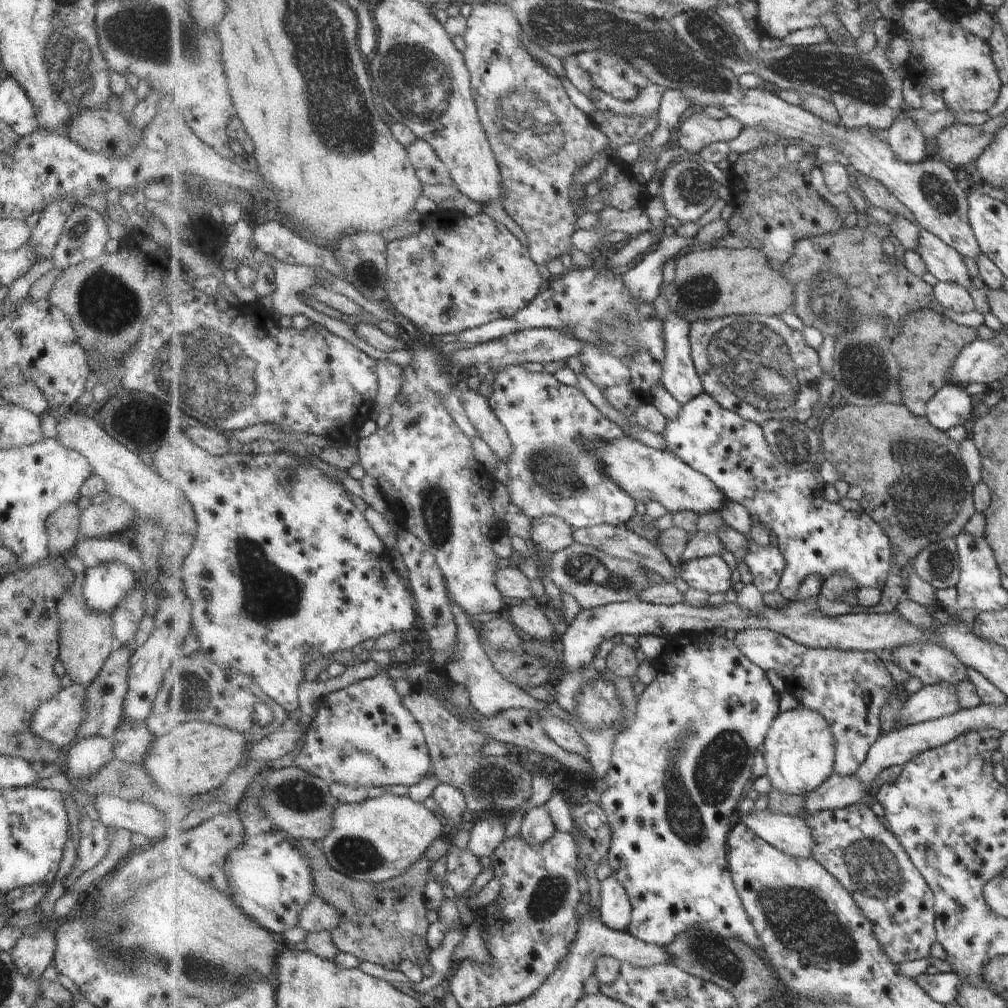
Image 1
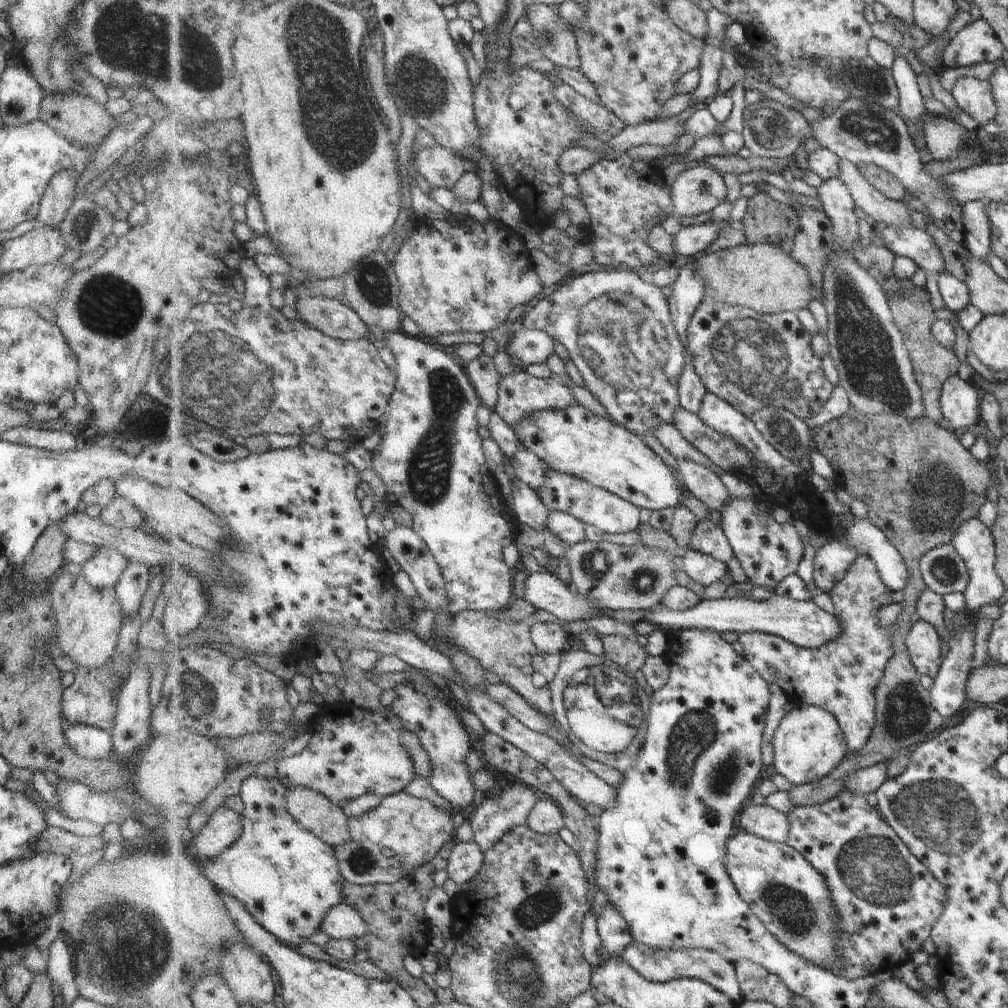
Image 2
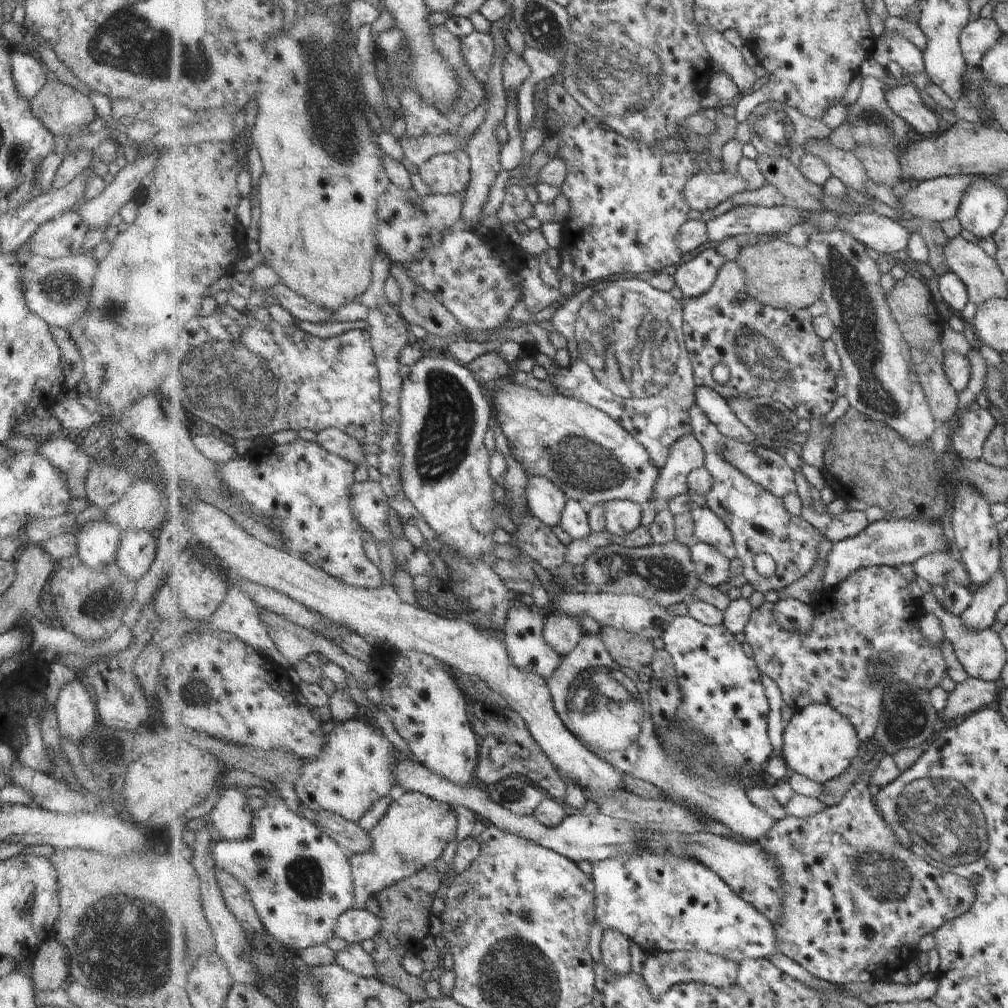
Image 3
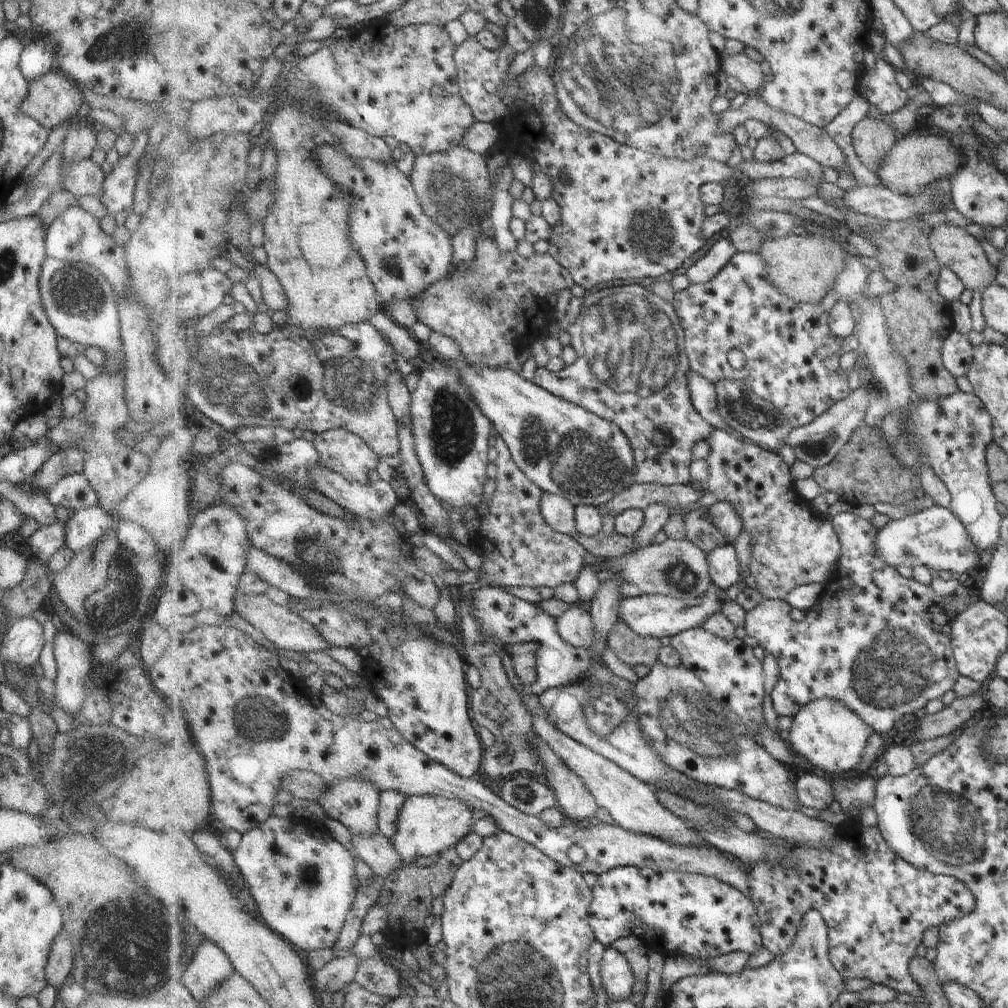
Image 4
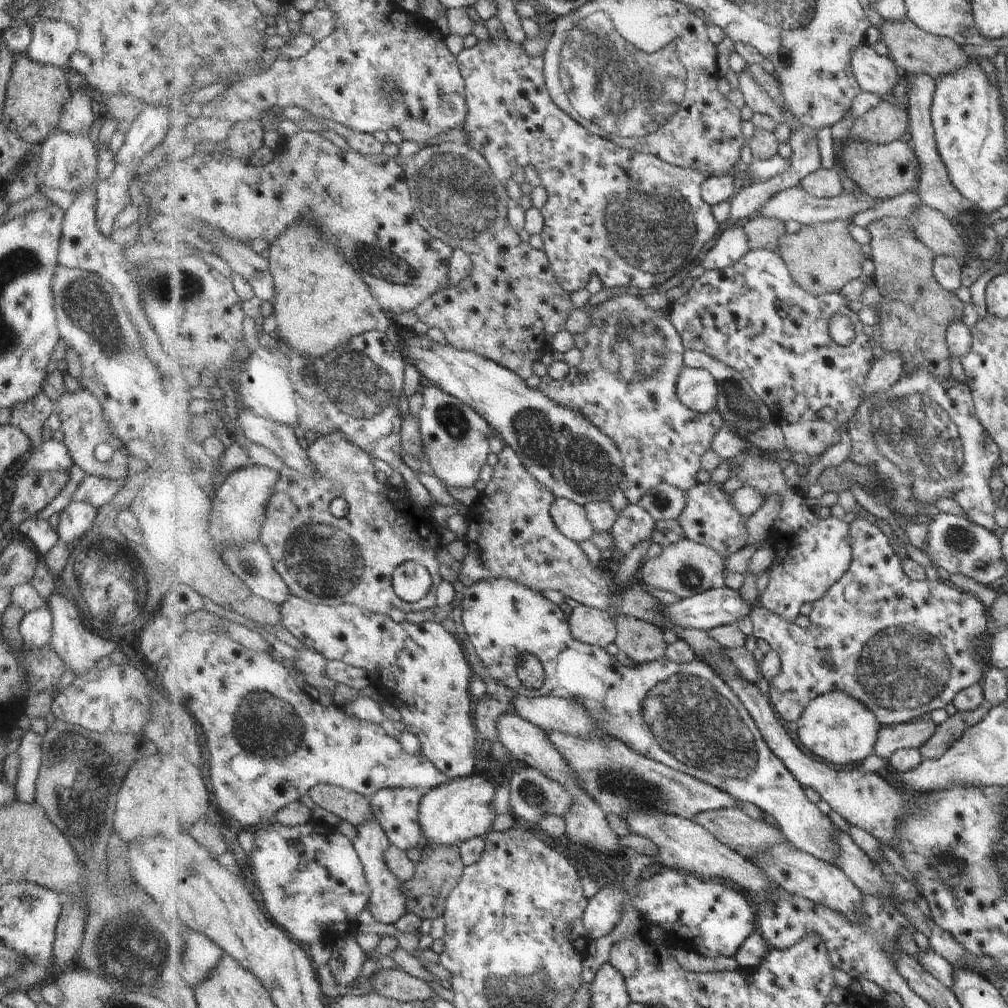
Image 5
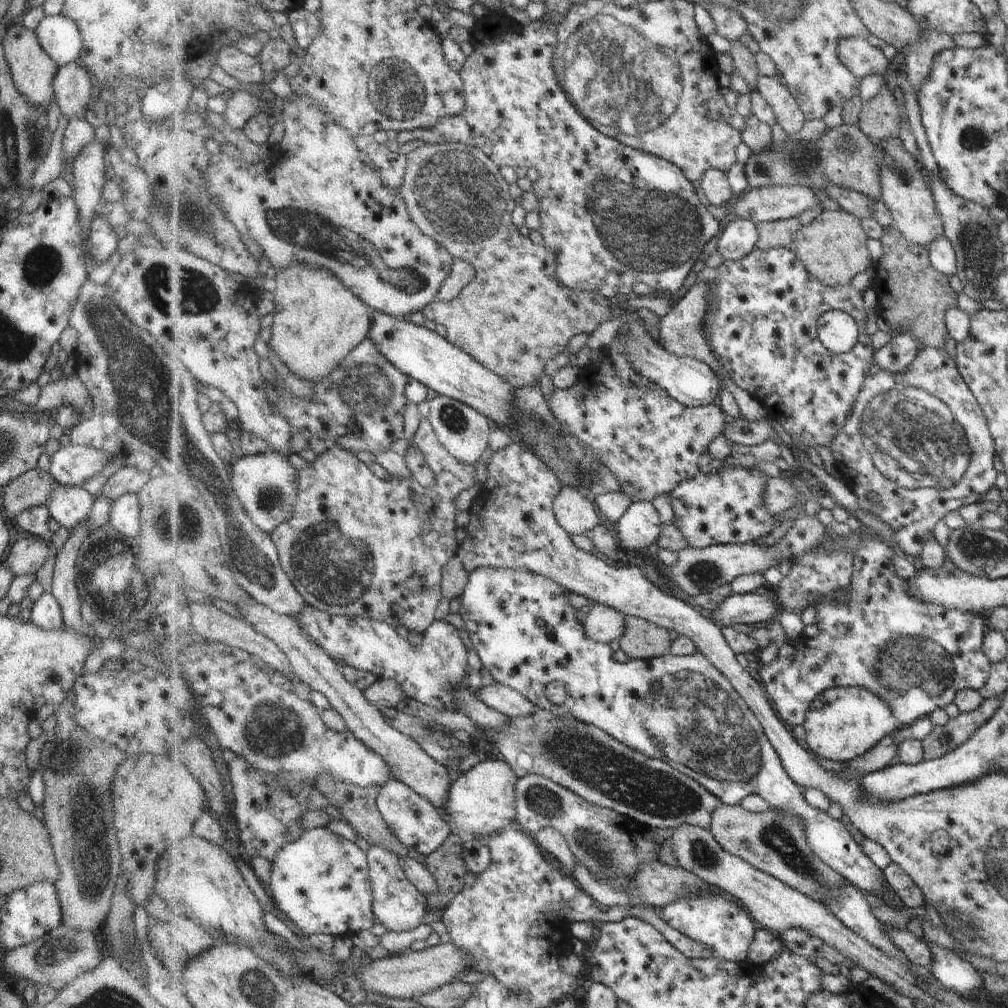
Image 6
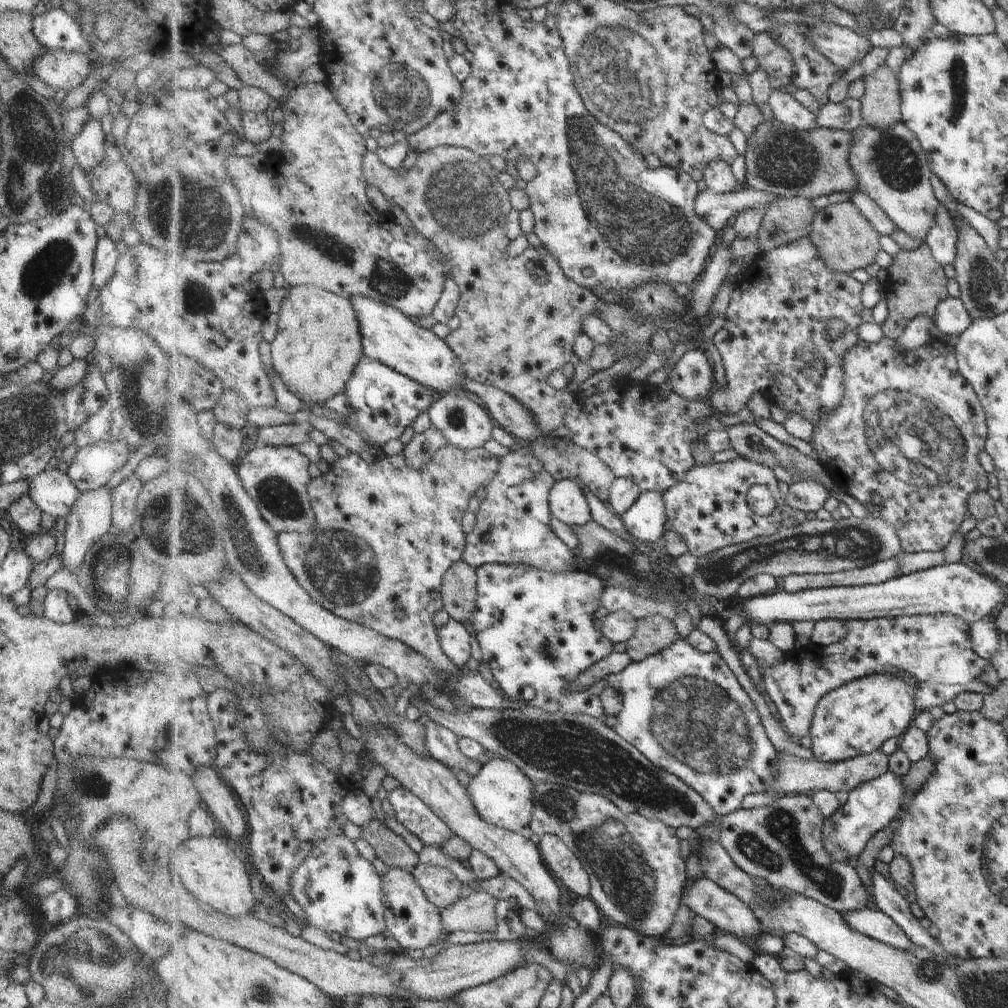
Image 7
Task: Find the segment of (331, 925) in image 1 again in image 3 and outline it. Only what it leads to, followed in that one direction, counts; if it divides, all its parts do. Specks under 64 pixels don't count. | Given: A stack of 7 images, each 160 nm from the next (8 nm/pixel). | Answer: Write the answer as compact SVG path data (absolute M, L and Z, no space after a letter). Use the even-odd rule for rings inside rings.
M351 908L337 920L336 937L349 944L361 943L363 940L375 939L382 931L382 923L367 909Z

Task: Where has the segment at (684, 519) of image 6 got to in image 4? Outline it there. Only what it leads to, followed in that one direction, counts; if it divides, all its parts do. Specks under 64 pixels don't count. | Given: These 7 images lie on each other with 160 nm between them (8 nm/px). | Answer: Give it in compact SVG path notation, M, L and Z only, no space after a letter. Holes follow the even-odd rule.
M697 507L684 515L688 539L706 553L732 543L728 534L714 523L708 512L707 507Z

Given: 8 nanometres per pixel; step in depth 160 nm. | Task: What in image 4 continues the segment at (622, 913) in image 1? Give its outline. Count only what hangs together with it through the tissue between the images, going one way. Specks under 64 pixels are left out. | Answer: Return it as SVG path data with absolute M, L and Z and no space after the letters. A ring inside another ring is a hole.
M608 947L600 964L602 988L608 998L611 1001L629 1001L633 996L635 978L627 958L615 948Z

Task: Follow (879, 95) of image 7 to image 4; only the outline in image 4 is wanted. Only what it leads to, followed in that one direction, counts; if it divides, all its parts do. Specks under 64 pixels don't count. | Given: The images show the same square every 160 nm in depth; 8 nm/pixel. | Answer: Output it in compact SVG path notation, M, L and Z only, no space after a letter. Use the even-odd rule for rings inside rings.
M865 117L852 132L856 153L875 174L882 158L893 150L898 141L894 130L887 121Z

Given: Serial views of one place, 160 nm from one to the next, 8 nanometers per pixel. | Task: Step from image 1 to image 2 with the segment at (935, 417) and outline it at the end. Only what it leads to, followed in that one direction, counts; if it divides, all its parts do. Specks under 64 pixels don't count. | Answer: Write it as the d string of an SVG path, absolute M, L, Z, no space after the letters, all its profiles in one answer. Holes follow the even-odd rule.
M959 374L945 382L941 394L943 418L949 422L953 432L974 429L979 423L979 401L976 387L961 381Z

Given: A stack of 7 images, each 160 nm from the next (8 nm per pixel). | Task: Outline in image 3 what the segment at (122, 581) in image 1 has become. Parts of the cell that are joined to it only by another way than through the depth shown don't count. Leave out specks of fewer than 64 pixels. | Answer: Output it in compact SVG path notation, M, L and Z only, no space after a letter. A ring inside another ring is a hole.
M101 520L86 521L85 528L75 534L77 556L89 570L101 571L116 560L121 531L115 524Z

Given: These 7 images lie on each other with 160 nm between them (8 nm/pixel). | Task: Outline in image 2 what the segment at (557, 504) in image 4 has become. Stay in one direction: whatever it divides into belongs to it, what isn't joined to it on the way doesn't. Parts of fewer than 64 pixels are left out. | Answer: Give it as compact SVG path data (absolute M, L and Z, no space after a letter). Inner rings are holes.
M524 447L519 448L519 452L515 454L513 460L509 460L508 466L516 478L523 480L527 486L531 486L535 492L539 492L539 488L545 486L545 470L543 470L543 462L533 455Z

